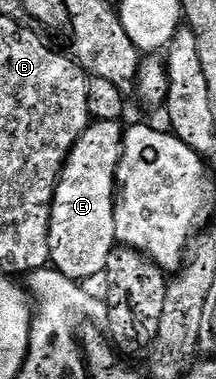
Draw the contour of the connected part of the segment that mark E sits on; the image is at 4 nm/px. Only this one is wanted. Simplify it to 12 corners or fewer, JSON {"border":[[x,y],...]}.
{"border":[[93,122],[57,179],[52,269],[104,275],[118,245],[121,122]]}

